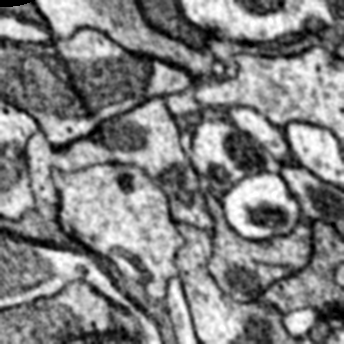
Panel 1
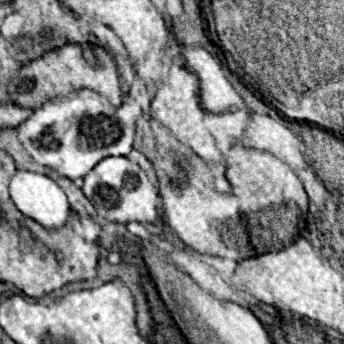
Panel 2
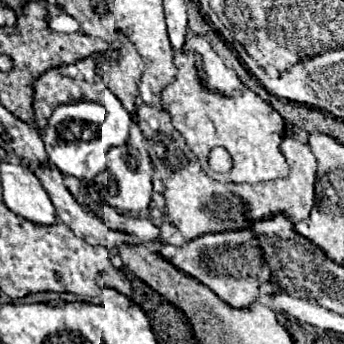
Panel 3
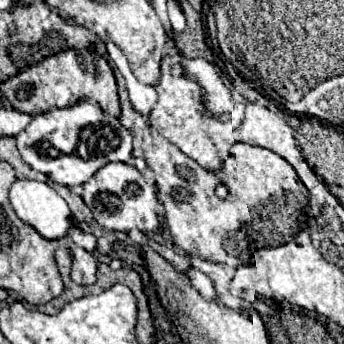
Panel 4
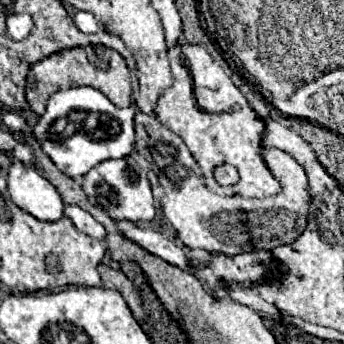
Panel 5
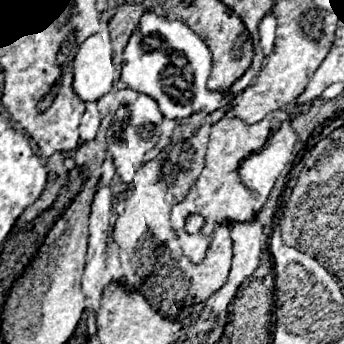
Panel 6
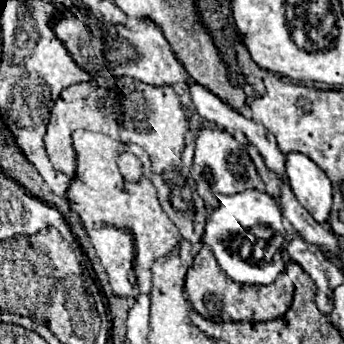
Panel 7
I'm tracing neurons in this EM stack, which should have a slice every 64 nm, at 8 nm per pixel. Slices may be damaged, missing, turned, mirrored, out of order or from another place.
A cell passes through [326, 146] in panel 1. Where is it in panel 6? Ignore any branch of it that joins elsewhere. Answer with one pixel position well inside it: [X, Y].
[95, 67]

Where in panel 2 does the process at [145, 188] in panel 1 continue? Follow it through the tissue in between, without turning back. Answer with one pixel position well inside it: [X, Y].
[177, 104]

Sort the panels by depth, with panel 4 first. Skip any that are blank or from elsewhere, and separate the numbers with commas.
4, 2, 6, 5, 7, 3, 1

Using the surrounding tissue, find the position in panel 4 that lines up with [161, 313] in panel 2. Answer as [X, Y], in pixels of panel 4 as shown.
[161, 320]

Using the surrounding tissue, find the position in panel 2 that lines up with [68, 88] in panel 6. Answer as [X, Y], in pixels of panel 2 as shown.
[45, 229]

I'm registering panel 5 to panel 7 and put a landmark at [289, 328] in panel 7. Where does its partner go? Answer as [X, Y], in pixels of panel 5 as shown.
[25, 56]

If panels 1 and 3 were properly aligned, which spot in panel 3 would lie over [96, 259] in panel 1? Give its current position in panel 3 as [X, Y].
[256, 83]

